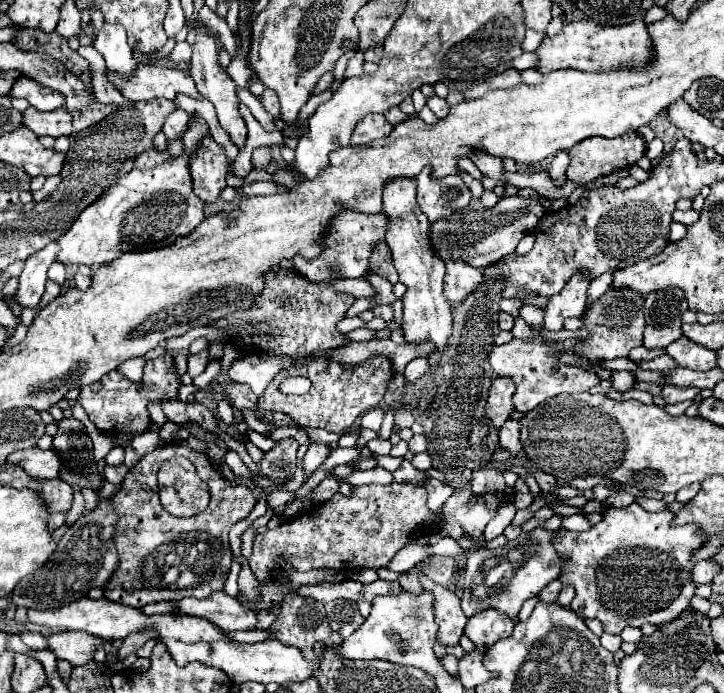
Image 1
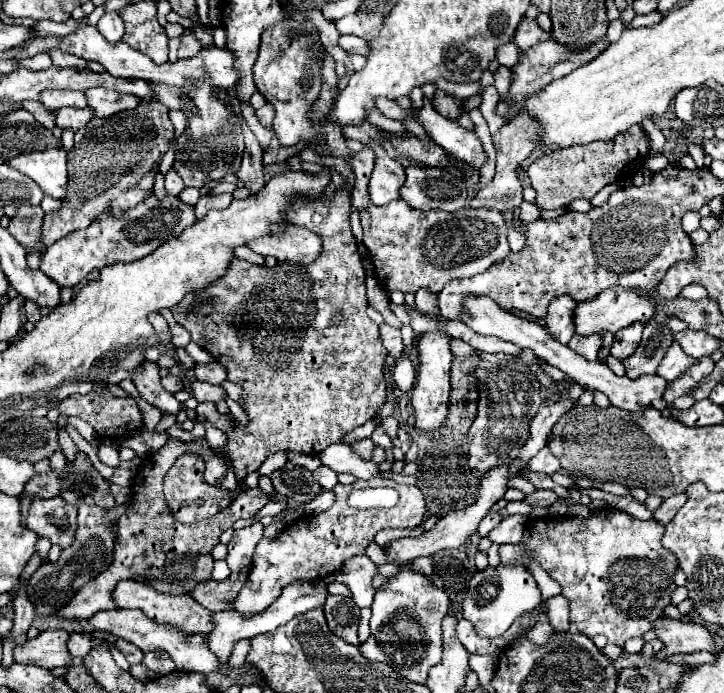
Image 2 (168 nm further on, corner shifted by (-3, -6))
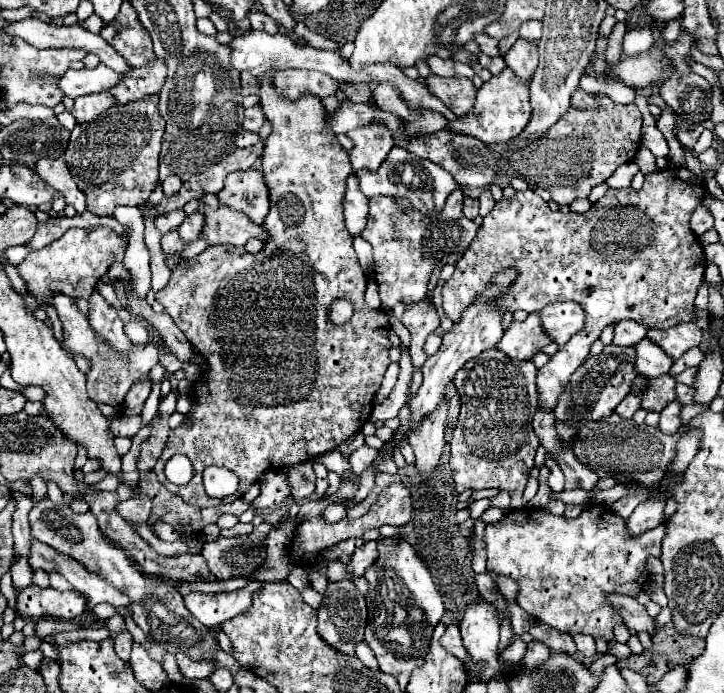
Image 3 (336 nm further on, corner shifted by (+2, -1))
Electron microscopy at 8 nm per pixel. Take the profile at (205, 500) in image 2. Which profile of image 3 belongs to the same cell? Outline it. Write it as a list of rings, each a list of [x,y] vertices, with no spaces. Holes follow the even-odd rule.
[[[267,73],[263,77],[259,77],[261,83],[261,105],[263,105],[263,113],[265,117],[273,123],[273,133],[267,137],[265,141],[265,149],[263,149],[263,175],[267,181],[267,187],[271,191],[271,211],[263,223],[263,227],[267,227],[267,233],[271,235],[271,239],[267,239],[267,243],[263,243],[263,249],[259,253],[247,253],[243,247],[227,247],[227,245],[213,245],[207,247],[203,253],[199,253],[193,259],[181,259],[179,267],[171,273],[171,281],[167,283],[167,287],[163,287],[155,299],[167,309],[167,313],[171,315],[173,323],[185,333],[187,341],[193,345],[193,349],[197,353],[203,355],[205,361],[209,361],[209,369],[201,373],[201,379],[197,383],[193,383],[189,387],[189,397],[191,397],[191,409],[185,415],[185,421],[181,427],[171,429],[169,431],[169,441],[165,443],[165,449],[155,465],[155,473],[159,477],[159,481],[173,493],[179,495],[181,499],[185,499],[191,505],[197,507],[215,507],[215,505],[223,505],[223,503],[231,503],[235,499],[239,499],[253,483],[257,483],[267,471],[277,471],[277,469],[287,469],[293,467],[295,463],[305,463],[305,461],[313,461],[315,457],[337,449],[341,443],[345,443],[351,435],[359,433],[361,427],[369,421],[371,409],[373,409],[373,397],[377,393],[377,389],[381,387],[383,375],[387,371],[387,367],[391,365],[389,361],[389,349],[391,349],[391,341],[389,341],[389,317],[383,315],[381,309],[373,309],[365,303],[365,287],[367,287],[367,277],[365,271],[361,269],[355,249],[353,249],[353,239],[343,223],[343,197],[345,197],[345,189],[347,189],[347,177],[351,175],[351,163],[347,157],[347,151],[337,143],[337,137],[331,135],[331,129],[327,129],[325,125],[325,109],[321,105],[319,97],[313,95],[303,95],[297,101],[289,101],[283,99],[271,85],[273,73]],[[337,299],[345,299],[353,305],[353,315],[349,321],[345,321],[343,325],[335,325],[329,319],[329,309]],[[175,453],[183,453],[191,459],[195,475],[187,485],[173,485],[165,479],[163,475],[163,467],[169,461],[169,457],[173,457]],[[207,465],[221,465],[227,467],[229,471],[233,471],[239,477],[239,489],[225,497],[225,499],[213,499],[205,493],[203,481],[201,481],[201,471]]]

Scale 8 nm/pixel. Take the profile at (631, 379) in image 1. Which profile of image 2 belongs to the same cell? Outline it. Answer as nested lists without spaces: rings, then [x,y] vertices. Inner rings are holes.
[[[468,296],[468,300],[464,300],[464,312],[460,314],[460,322],[464,322],[468,328],[472,328],[474,332],[478,332],[482,336],[498,336],[498,338],[502,338],[506,342],[518,344],[520,348],[534,350],[536,356],[540,356],[548,364],[560,368],[562,372],[572,376],[578,384],[594,388],[594,390],[602,390],[610,398],[612,406],[618,406],[618,408],[628,410],[628,412],[644,410],[654,400],[662,398],[668,384],[670,384],[668,380],[660,380],[660,376],[642,376],[642,378],[636,378],[636,380],[632,380],[628,376],[616,376],[606,364],[590,362],[590,360],[582,358],[580,354],[570,350],[566,344],[560,344],[560,342],[552,340],[552,336],[548,336],[540,324],[528,322],[528,320],[500,308],[494,300],[488,300],[488,296]]]

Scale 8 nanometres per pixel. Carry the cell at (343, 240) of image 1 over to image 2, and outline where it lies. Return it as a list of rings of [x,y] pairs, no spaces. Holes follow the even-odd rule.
[[[288,226],[282,236],[264,236],[248,244],[262,256],[272,256],[278,262],[294,262],[308,266],[320,256],[322,240],[316,232],[302,226]]]

